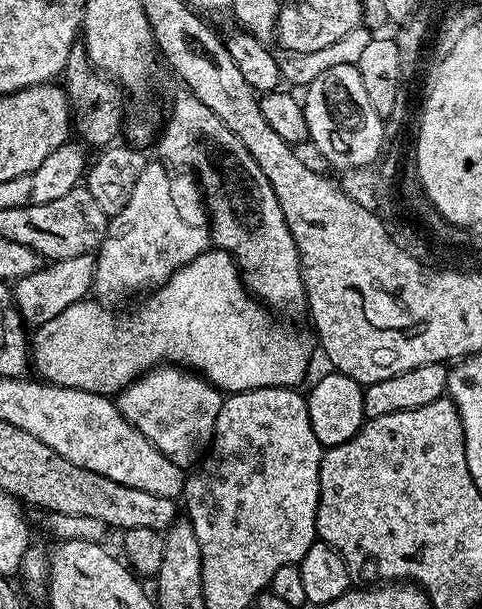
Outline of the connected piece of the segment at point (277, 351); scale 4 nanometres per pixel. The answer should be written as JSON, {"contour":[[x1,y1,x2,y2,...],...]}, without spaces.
{"contour":[[219,249,204,251,202,254,194,257,194,261,182,265,182,269,175,271,165,283,155,288,148,297,149,299,145,303,138,304,133,311,111,311,108,308,111,306,105,305,95,298,85,297,80,302,70,305,70,309,62,309,62,313,58,313,58,317,50,317,50,321,39,324,35,328,36,335,34,331,30,339,30,363,34,371,36,367,37,373,35,372,35,374,43,382,55,383,58,387,77,387,95,395,106,395,109,397,123,391,128,384,140,378,144,372,152,370,157,365,175,365,181,369,187,369,207,379,212,386,219,387,221,392,224,393,249,391,250,389,262,389,263,387,295,388,297,385,300,385,296,383,303,381,304,374,308,371,308,358,312,355,312,347,314,351,313,340,311,338,308,340,300,331,291,331,290,328,283,327,282,324,275,323,272,320,274,318,273,312,265,307,259,299,250,294,248,288,244,285,243,279,240,277,240,268,237,267,231,255,227,255,225,251]]}

